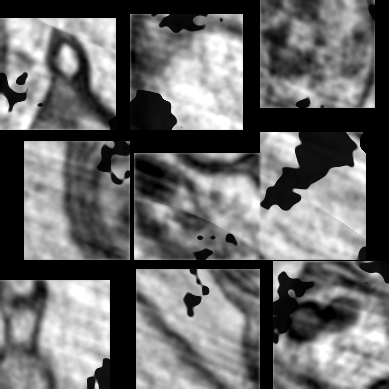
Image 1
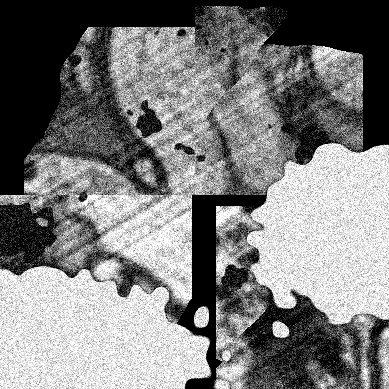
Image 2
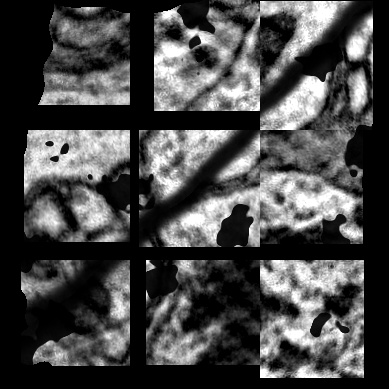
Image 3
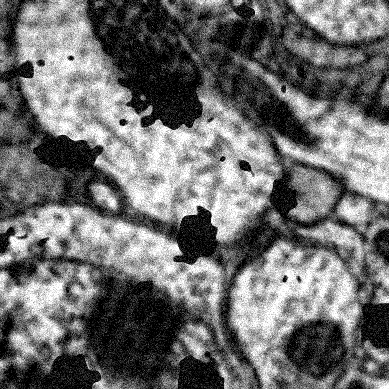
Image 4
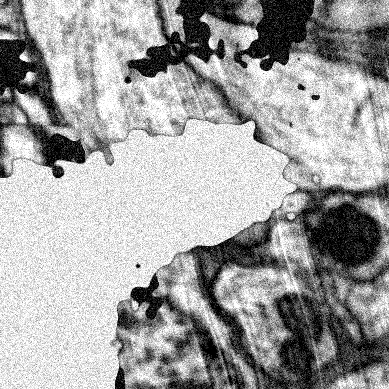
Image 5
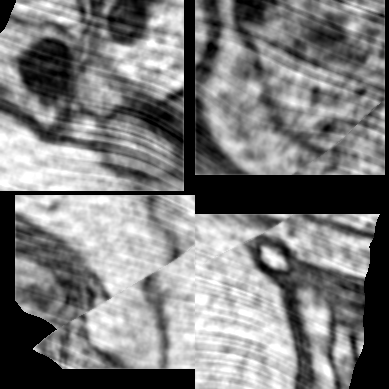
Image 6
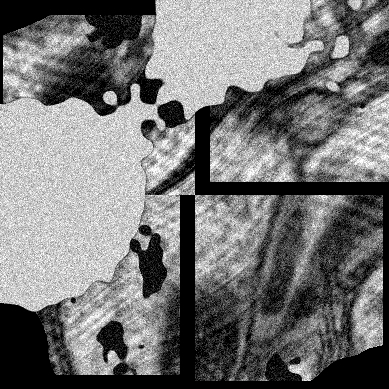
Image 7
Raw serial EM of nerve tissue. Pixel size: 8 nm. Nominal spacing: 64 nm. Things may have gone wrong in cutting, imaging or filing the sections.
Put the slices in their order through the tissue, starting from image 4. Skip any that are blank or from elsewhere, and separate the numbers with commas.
4, 7, 3, 2, 1, 6, 5

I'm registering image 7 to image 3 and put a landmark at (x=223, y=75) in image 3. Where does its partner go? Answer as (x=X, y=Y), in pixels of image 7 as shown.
(x=254, y=289)

